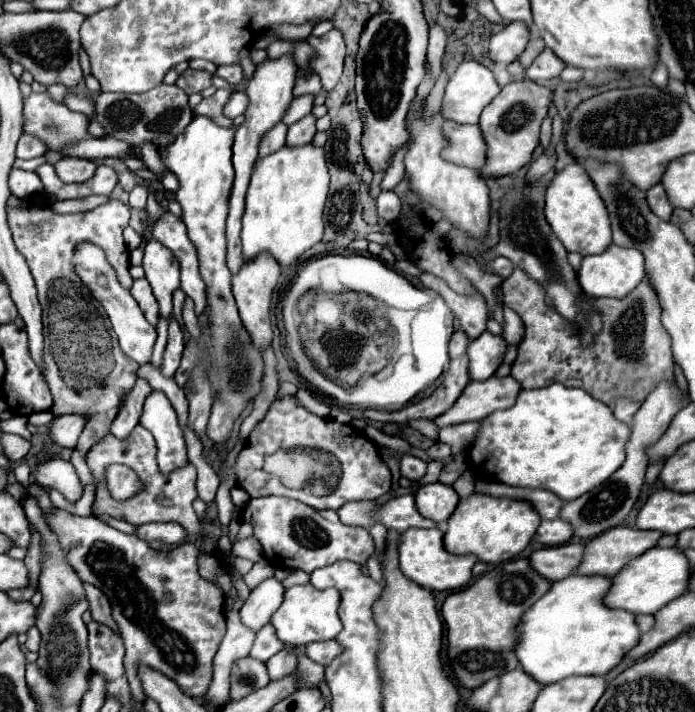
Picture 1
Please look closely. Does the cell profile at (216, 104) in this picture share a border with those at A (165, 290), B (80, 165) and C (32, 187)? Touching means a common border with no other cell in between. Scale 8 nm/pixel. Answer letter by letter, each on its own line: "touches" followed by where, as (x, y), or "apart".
A: apart
B: apart
C: apart

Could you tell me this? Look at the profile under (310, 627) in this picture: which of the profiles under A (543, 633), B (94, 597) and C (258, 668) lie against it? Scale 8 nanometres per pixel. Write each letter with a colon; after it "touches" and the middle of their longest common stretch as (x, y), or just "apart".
A: apart
B: apart
C: apart

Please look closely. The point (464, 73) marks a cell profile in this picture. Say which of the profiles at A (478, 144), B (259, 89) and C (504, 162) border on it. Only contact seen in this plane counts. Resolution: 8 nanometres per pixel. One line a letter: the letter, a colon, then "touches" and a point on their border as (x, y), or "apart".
A: touches (462, 123)
B: apart
C: touches (487, 105)

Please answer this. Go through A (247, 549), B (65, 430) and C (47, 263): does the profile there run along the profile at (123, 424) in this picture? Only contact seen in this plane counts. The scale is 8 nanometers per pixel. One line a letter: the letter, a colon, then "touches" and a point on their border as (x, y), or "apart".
A: apart
B: apart
C: touches (121, 406)

